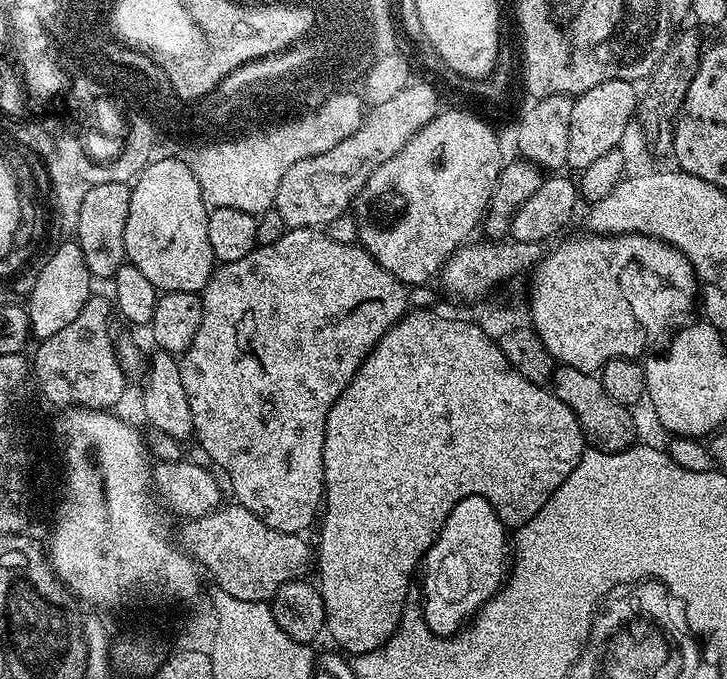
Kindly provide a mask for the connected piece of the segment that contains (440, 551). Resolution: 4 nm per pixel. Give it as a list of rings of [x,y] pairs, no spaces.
[[[462,498],[441,524],[435,542],[422,561],[422,607],[428,629],[436,636],[459,632],[465,621],[475,616],[478,609],[500,591],[509,564],[510,536],[500,516],[486,498]]]

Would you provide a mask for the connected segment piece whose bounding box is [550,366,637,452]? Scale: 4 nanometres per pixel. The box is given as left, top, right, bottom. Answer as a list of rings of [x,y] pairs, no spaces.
[[[560,366],[552,374],[550,388],[556,397],[570,406],[570,410],[574,410],[588,448],[596,448],[600,452],[621,452],[632,447],[637,436],[636,424],[628,413],[631,412],[629,405],[614,402],[614,398],[606,394],[599,375]]]

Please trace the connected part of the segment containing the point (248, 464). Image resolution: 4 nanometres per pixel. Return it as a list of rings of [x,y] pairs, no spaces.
[[[290,228],[278,242],[254,249],[238,262],[220,264],[213,271],[202,293],[202,326],[194,334],[194,342],[179,357],[183,389],[189,398],[193,415],[195,443],[210,454],[213,465],[228,475],[228,484],[236,495],[235,503],[256,515],[274,530],[290,533],[307,533],[308,527],[317,523],[324,504],[324,435],[330,406],[346,390],[346,386],[358,374],[362,362],[372,352],[372,347],[406,315],[410,308],[409,289],[390,274],[359,243],[334,242],[327,231],[319,228]]]

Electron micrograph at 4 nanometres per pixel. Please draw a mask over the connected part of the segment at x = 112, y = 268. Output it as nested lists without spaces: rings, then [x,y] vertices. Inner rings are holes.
[[[102,182],[89,187],[78,213],[74,240],[86,258],[86,266],[97,281],[111,281],[126,262],[126,218],[130,218],[132,190],[122,182]]]

